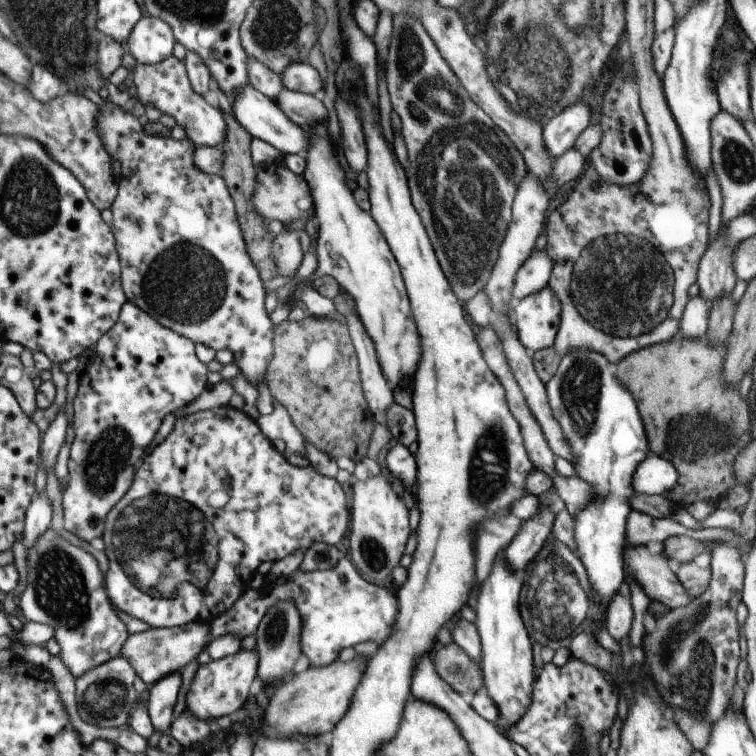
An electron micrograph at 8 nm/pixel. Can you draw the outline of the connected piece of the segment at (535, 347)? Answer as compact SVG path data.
M549 286L515 302L513 324L520 342L534 352L553 346L561 319L560 300Z

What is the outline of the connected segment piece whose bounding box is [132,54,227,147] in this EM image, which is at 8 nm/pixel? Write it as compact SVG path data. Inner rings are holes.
M174 54L170 59L164 59L158 64L142 64L135 66L133 79L135 83L132 94L139 99L144 106L151 103L162 115L172 116L175 124L182 126L187 137L196 147L218 147L226 138L226 121L219 108L214 108L204 97L192 90L190 78L186 72L186 66L182 60L178 60Z

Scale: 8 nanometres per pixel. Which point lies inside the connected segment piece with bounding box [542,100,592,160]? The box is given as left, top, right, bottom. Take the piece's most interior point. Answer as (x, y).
(559, 135)

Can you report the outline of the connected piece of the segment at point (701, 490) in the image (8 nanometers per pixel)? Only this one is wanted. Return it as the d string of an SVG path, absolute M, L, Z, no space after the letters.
M680 338L653 344L648 348L641 348L625 356L617 362L616 376L620 378L622 386L628 386L632 396L636 396L640 416L646 428L646 436L650 442L650 450L656 456L668 456L672 464L676 464L679 482L670 492L664 492L664 498L670 499L677 507L685 507L696 501L716 502L734 486L733 471L736 456L748 444L752 429L749 404L740 396L739 388L726 386L722 382L722 368L724 366L724 350L710 346L705 338Z

